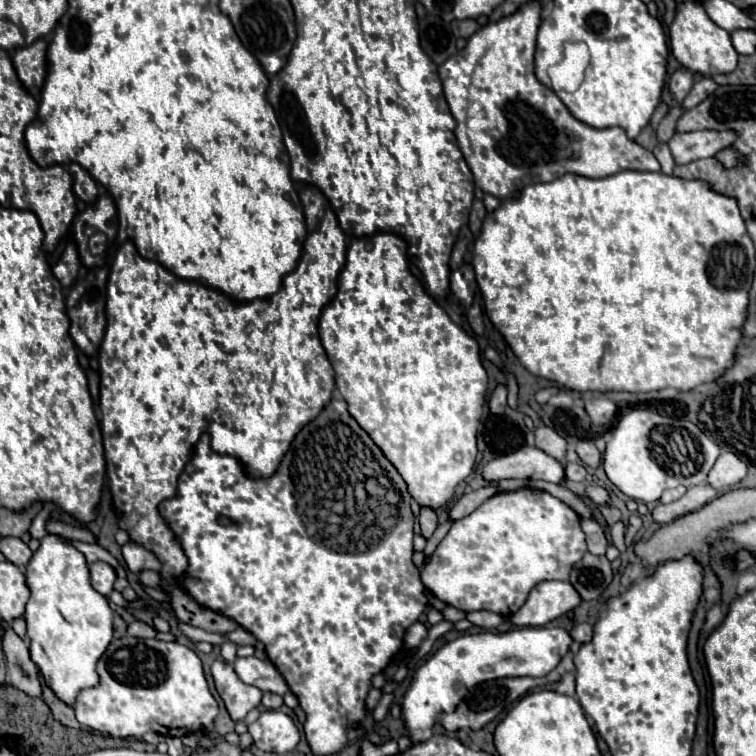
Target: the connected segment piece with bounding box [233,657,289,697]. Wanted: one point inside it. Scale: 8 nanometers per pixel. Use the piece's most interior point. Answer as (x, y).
(253, 671)

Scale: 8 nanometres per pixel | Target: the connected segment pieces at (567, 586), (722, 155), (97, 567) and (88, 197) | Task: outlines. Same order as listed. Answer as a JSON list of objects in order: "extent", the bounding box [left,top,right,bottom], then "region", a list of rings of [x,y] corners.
[{"extent":[511,581,581,627],"region":[[[543,581],[535,585],[525,601],[525,605],[511,615],[513,625],[541,627],[553,619],[579,607],[581,599],[575,587],[567,581]]]},{"extent":[715,149,739,167],"region":[[[723,149],[723,151],[719,151],[717,155],[715,155],[725,167],[735,167],[737,165],[737,161],[739,161],[739,155],[733,151],[733,149]]]},{"extent":[89,561,115,597],"region":[[[103,561],[91,563],[89,565],[89,571],[91,571],[91,585],[93,585],[93,589],[107,597],[113,591],[115,571],[107,563],[103,563]]]},{"extent":[69,163,97,203],"region":[[[77,163],[69,165],[71,173],[73,173],[73,191],[75,195],[85,201],[85,203],[93,203],[97,199],[97,183],[91,179],[91,175],[79,167]]]}]

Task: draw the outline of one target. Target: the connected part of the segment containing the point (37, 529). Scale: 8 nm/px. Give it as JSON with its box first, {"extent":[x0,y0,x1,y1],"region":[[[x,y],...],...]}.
{"extent":[29,503,55,540],"region":[[[45,503],[42,510],[34,517],[29,529],[32,538],[40,540],[48,534],[45,524],[54,509],[55,506],[52,503]]]}

